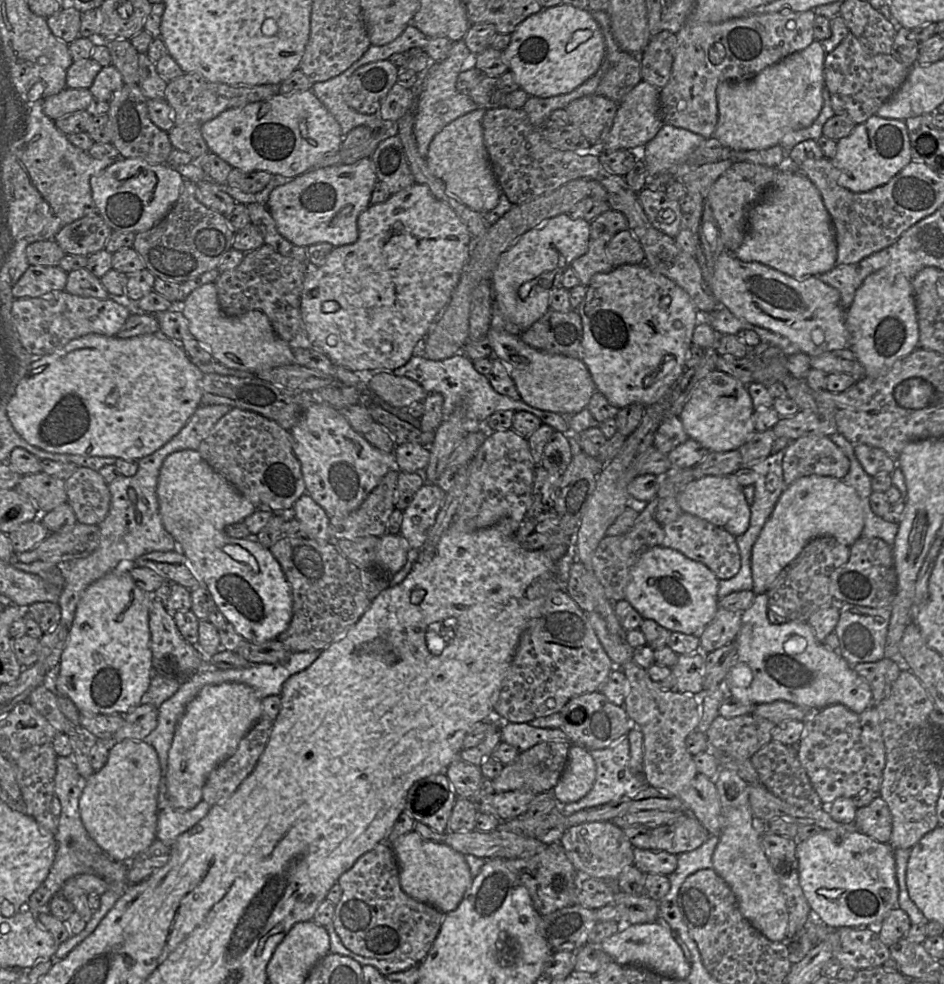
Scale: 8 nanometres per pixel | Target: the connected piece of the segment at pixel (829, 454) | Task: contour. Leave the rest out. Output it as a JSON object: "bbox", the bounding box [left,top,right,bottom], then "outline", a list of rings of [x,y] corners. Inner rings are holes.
{"bbox":[782,436,850,486],"outline":[[[827,436],[797,438],[784,451],[782,469],[786,486],[800,477],[810,475],[842,479],[850,468],[848,457]]]}

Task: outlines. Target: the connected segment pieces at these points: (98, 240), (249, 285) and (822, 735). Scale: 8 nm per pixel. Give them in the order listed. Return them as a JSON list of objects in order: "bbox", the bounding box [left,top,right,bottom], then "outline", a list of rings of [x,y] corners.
[{"bbox":[54,213,112,257],"outline":[[[98,213],[67,224],[55,235],[54,240],[66,255],[88,257],[104,249],[112,232]]]},{"bbox":[214,243,310,349],"outline":[[[264,243],[259,248],[245,253],[238,266],[220,274],[214,282],[218,303],[228,316],[240,316],[252,310],[261,311],[269,319],[276,334],[291,349],[309,348],[310,342],[300,310],[307,266],[307,262],[283,256]]]},{"bbox":[797,704,886,807],"outline":[[[833,704],[811,712],[805,720],[797,754],[813,788],[827,807],[839,797],[853,798],[864,791],[879,794],[886,752],[875,706],[856,713],[842,704]]]}]

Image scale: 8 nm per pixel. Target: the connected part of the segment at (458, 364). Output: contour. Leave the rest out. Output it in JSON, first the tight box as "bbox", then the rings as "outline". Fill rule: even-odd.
{"bbox":[392,353,582,457],"outline":[[[458,353],[440,361],[429,360],[421,354],[415,354],[405,365],[392,370],[392,373],[396,376],[408,377],[416,381],[422,386],[426,393],[440,393],[444,398],[442,407],[443,420],[447,419],[456,407],[462,406],[467,419],[467,432],[485,429],[486,420],[490,415],[498,411],[526,411],[537,416],[542,424],[549,425],[555,431],[565,434],[569,441],[572,457],[582,451],[577,440],[577,435],[569,431],[568,424],[562,415],[531,407],[522,399],[514,400],[508,396],[499,394],[493,389],[487,377],[475,370],[473,361],[463,353]]]}

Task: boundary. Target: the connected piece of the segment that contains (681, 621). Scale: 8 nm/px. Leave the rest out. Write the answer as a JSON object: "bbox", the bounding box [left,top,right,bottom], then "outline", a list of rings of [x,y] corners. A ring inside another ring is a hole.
{"bbox":[625,546,719,634],"outline":[[[664,546],[647,548],[630,571],[625,599],[643,619],[651,619],[671,632],[695,634],[705,628],[718,610],[719,580],[703,563]]]}

